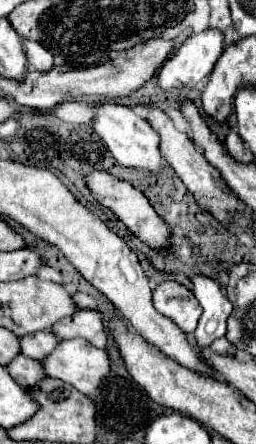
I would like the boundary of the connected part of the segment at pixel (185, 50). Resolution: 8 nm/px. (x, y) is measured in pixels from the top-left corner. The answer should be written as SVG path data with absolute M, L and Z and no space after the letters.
M207 29L193 33L187 41L163 63L159 71L159 85L169 91L177 87L195 87L209 75L223 53L223 31Z

